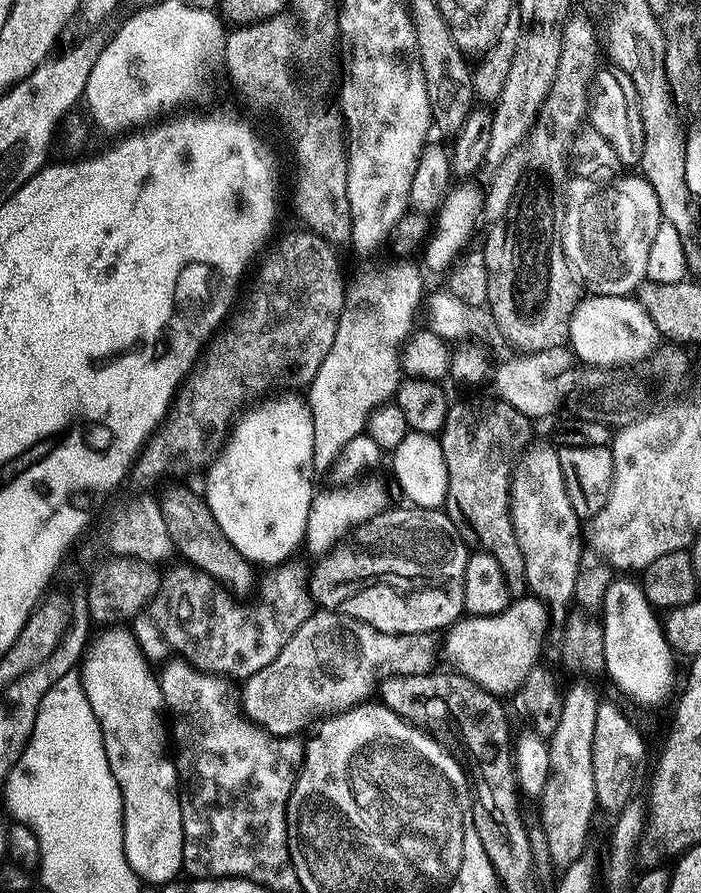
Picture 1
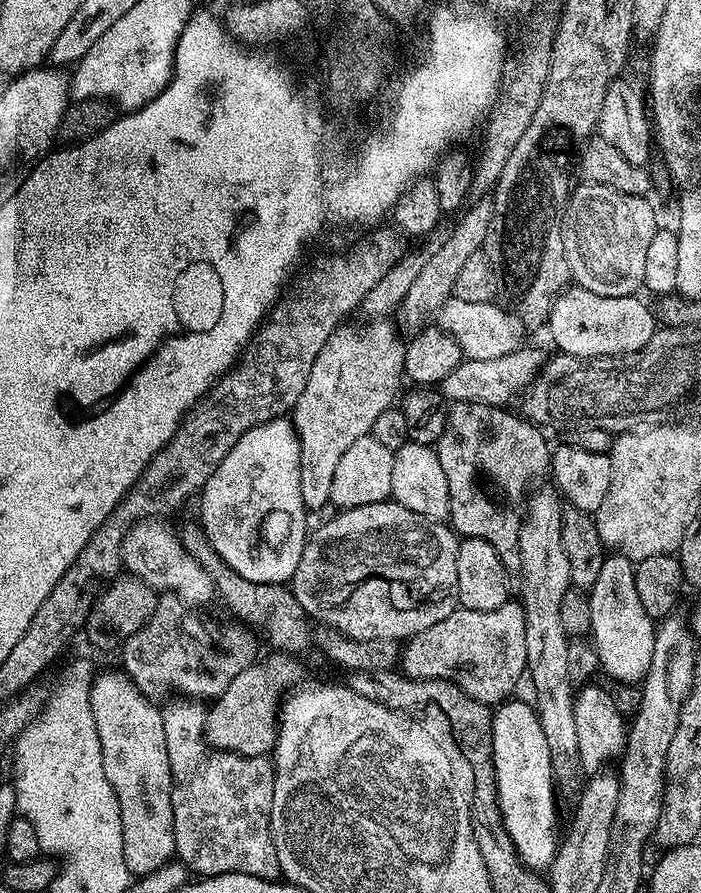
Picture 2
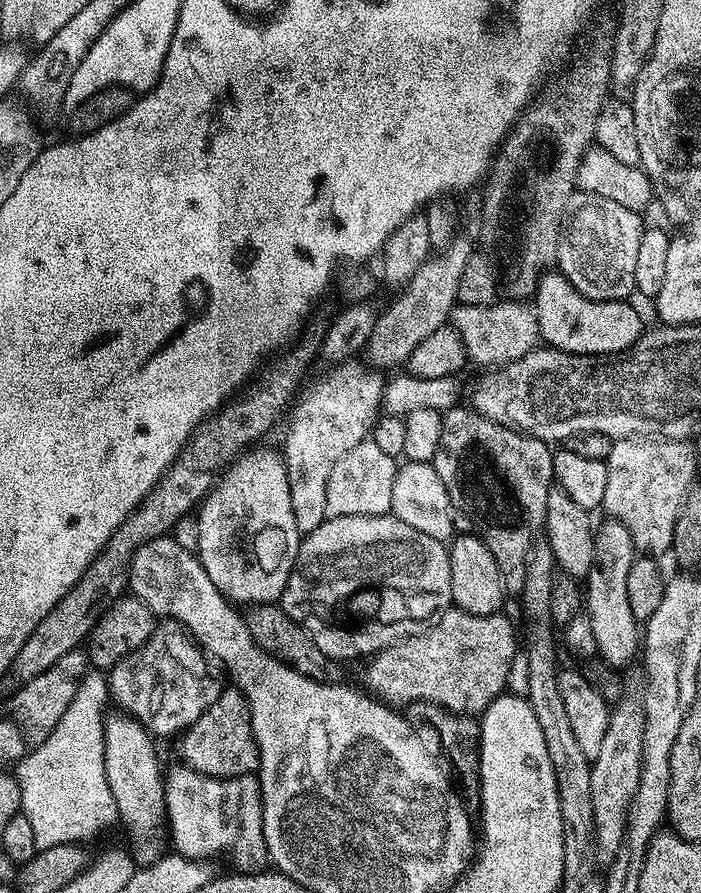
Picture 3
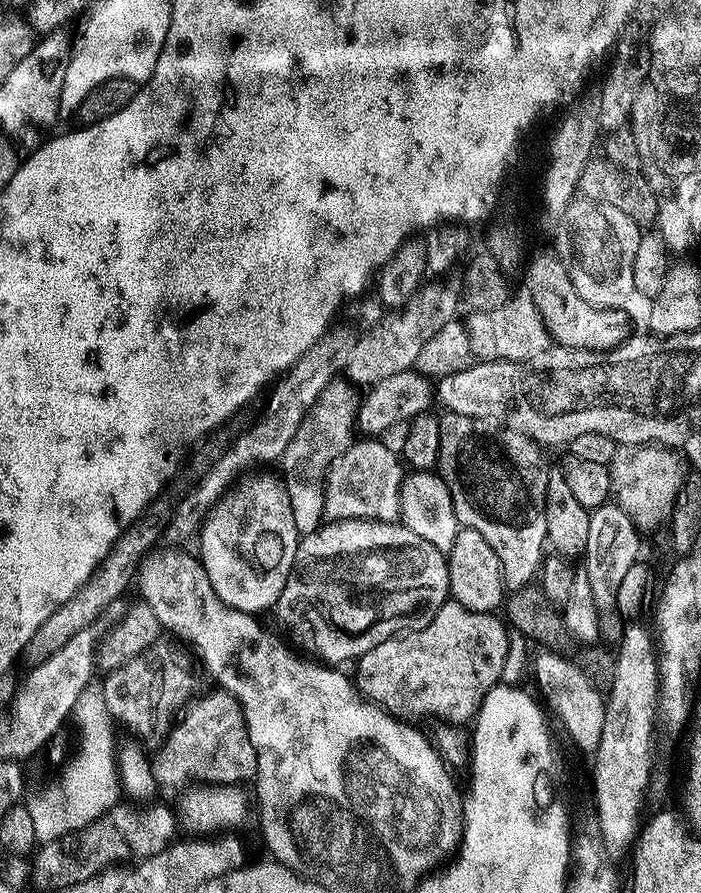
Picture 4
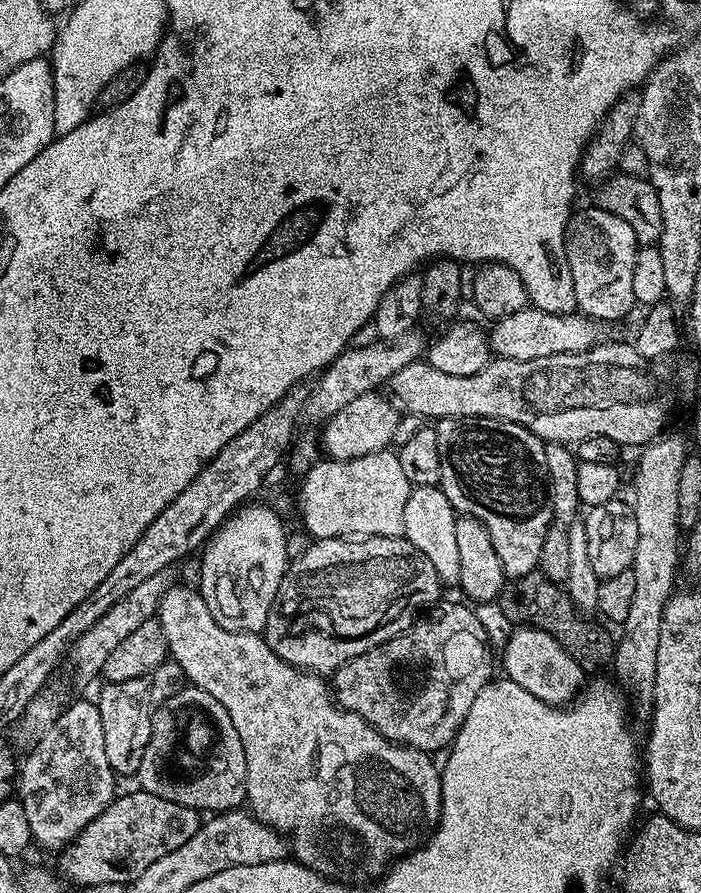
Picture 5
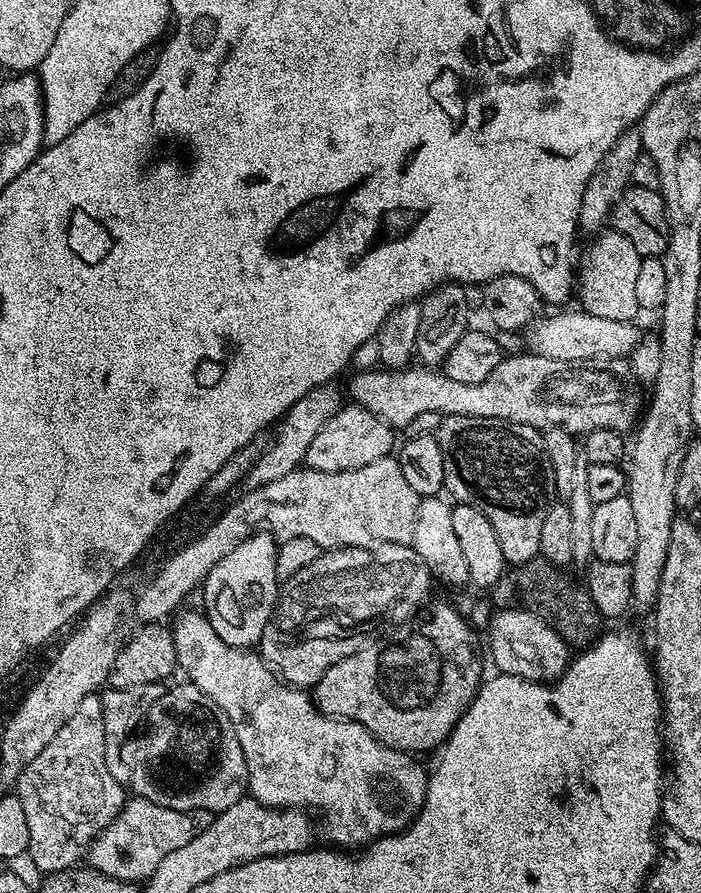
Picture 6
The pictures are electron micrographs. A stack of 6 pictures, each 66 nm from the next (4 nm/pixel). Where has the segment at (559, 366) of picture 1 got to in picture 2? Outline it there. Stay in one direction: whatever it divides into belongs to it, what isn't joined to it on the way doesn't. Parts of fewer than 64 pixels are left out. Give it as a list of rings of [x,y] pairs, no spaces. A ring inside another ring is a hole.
[[[522,346],[510,354],[499,358],[463,359],[458,367],[444,378],[439,386],[439,393],[449,403],[458,401],[480,401],[496,407],[503,407],[514,394],[525,391],[543,367],[546,354],[536,348]]]

